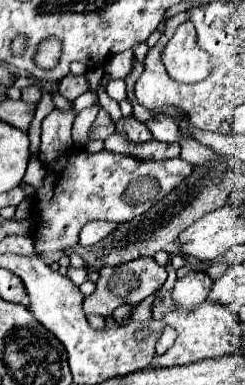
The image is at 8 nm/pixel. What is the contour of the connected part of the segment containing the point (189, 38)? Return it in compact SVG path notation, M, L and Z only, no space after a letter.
M190 20L176 30L174 38L164 48L162 62L170 78L176 82L194 84L208 78L212 72L210 54L196 44L196 30Z

